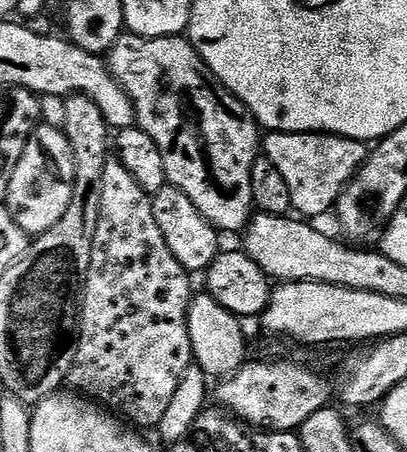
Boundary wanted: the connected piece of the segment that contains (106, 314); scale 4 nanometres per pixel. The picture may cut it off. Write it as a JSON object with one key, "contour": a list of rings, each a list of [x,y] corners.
{"contour":[[[108,159],[105,174],[101,178],[101,202],[99,203],[97,230],[91,243],[89,271],[81,280],[81,303],[77,308],[75,357],[73,358],[73,366],[67,371],[66,383],[78,395],[102,406],[104,409],[110,410],[116,417],[122,418],[124,421],[132,420],[132,422],[127,422],[134,425],[136,429],[154,429],[159,425],[161,418],[164,417],[169,407],[170,399],[173,398],[173,394],[177,391],[177,386],[181,385],[182,376],[187,368],[193,364],[189,330],[187,329],[187,307],[191,305],[193,299],[191,280],[192,277],[187,271],[169,254],[169,246],[165,246],[165,240],[161,238],[161,230],[157,230],[157,220],[153,218],[153,206],[151,205],[149,193],[137,186],[136,180],[124,170],[118,159]]]}

